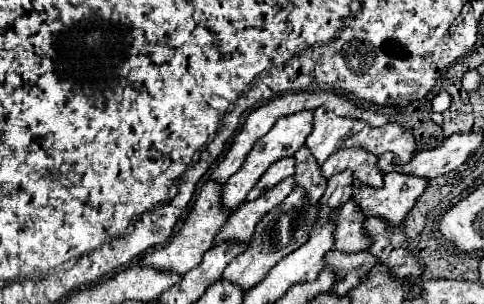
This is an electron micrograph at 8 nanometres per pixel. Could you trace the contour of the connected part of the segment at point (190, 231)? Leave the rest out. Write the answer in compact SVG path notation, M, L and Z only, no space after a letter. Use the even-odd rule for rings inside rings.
M205 183L199 197L195 199L191 213L187 215L183 227L179 229L179 233L175 233L169 243L165 243L165 245L157 247L155 251L149 251L147 255L143 255L139 259L139 265L151 267L151 269L157 269L157 271L171 271L171 273L185 275L189 269L193 269L197 263L201 263L205 251L211 249L213 237L219 233L219 229L223 227L227 217L229 217L229 211L225 213L225 209L221 207L221 185Z

